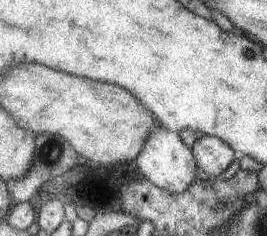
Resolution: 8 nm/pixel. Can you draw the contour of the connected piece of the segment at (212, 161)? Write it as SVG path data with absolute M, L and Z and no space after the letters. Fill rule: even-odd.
M202 135L191 145L196 164L205 177L219 176L235 159L233 150L221 138Z

